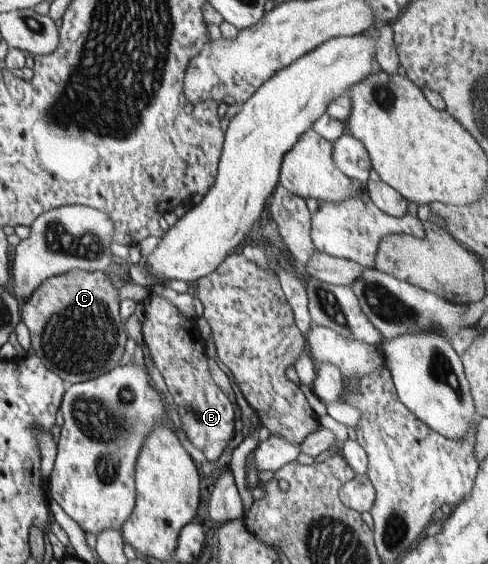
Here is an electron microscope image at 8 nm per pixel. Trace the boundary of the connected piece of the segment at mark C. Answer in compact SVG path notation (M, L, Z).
M72 270L68 274L44 280L38 289L22 301L21 306L22 322L28 326L32 337L30 354L38 356L50 371L68 384L96 379L120 366L129 335L126 335L120 318L118 284L108 273L83 270Z

